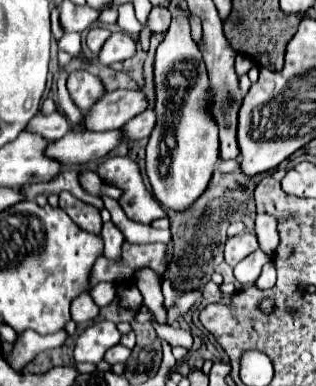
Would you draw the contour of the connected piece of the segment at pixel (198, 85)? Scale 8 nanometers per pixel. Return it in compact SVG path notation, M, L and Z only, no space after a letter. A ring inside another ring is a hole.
M175 17L153 61L155 115L157 123L149 135L145 171L155 197L171 209L187 209L207 187L219 161L219 129L211 113L213 91L203 55L189 33L187 17Z

